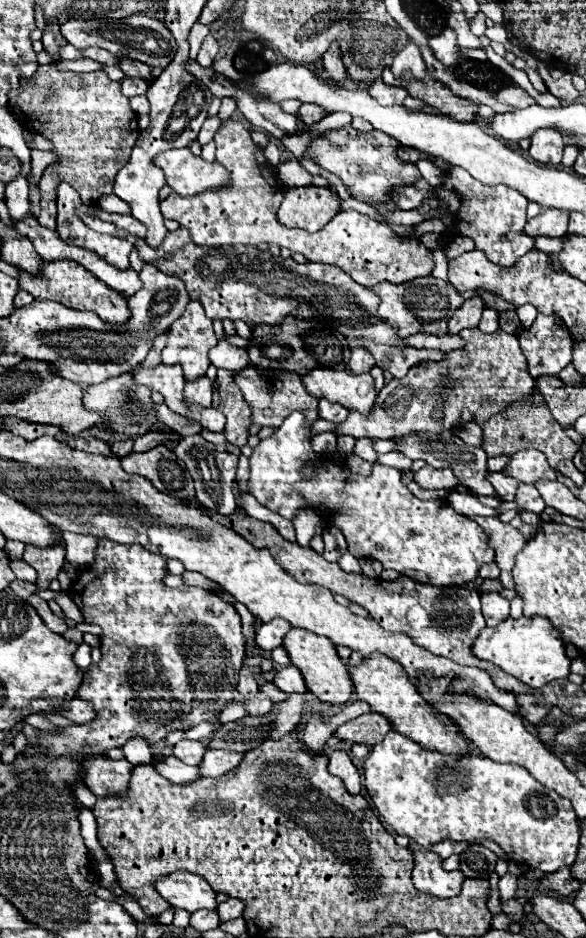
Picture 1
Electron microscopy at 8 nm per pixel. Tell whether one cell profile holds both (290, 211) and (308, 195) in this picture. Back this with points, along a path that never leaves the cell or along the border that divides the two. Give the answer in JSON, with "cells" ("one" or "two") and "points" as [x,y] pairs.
{"cells":"one","points":[[305,206]]}

